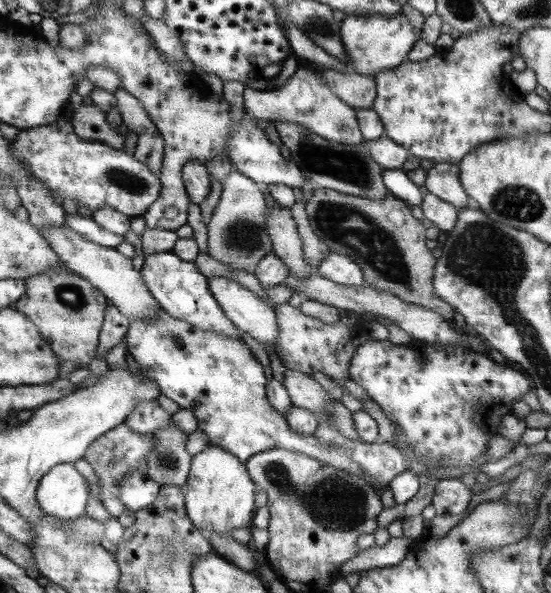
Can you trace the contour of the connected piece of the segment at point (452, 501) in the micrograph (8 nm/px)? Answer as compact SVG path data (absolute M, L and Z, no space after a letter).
M438 479L434 484L434 493L431 499L437 516L457 516L465 512L471 500L471 491L461 479Z

